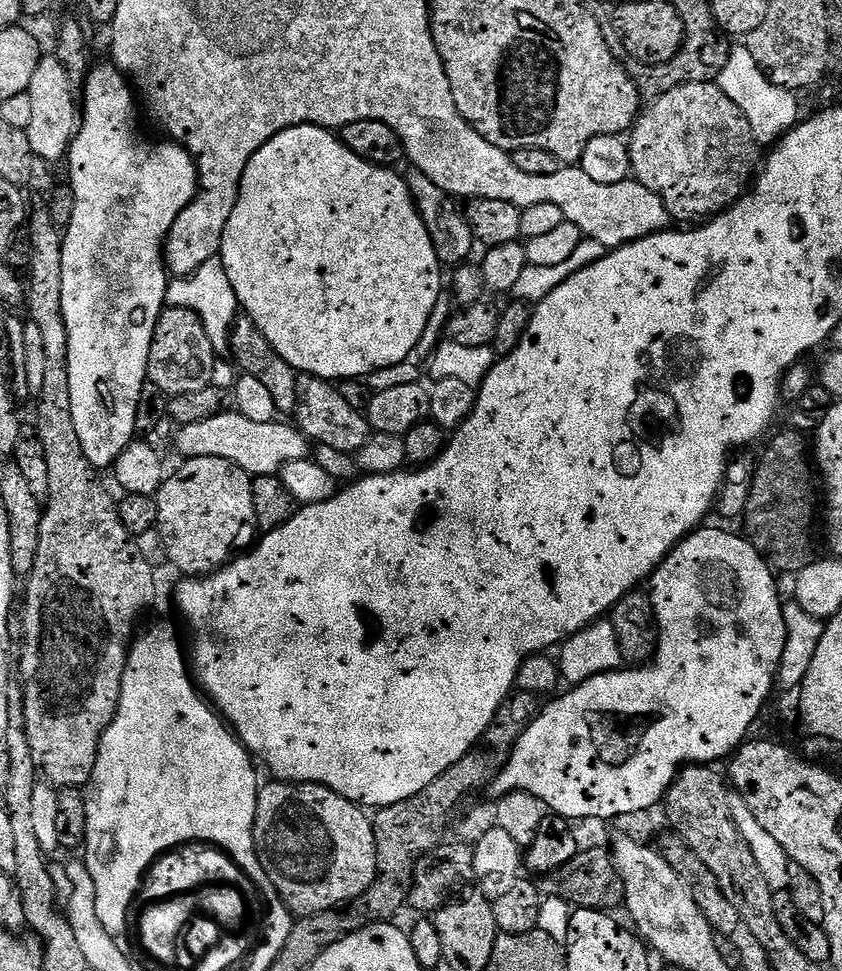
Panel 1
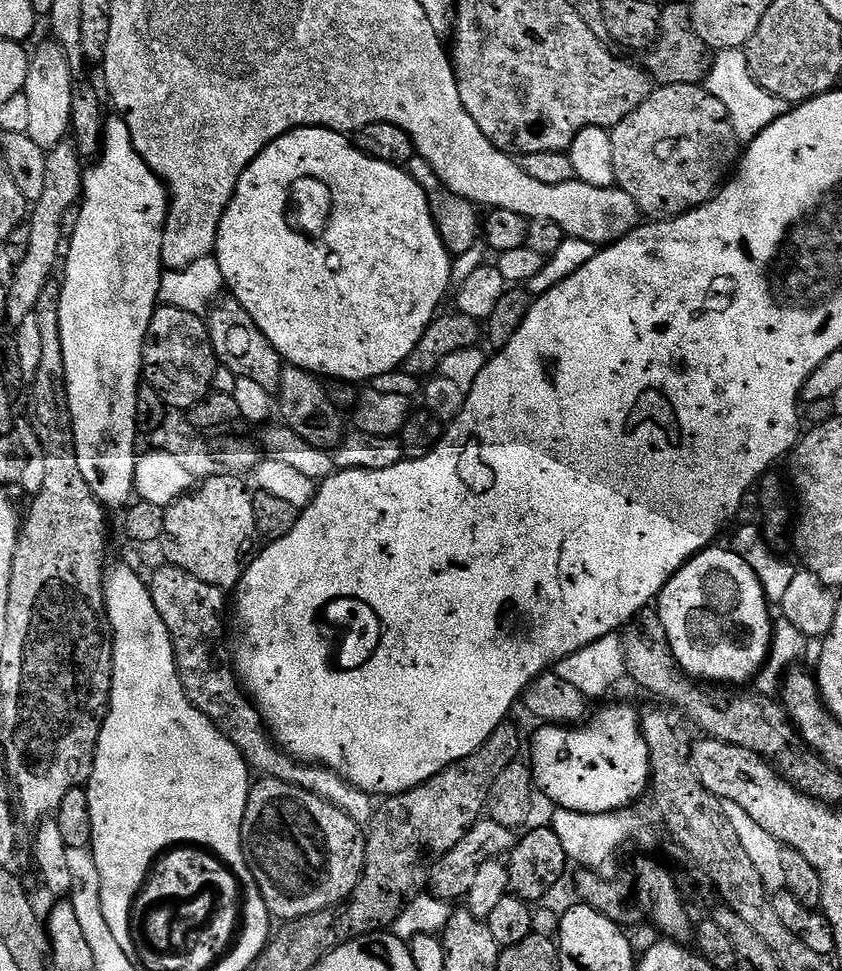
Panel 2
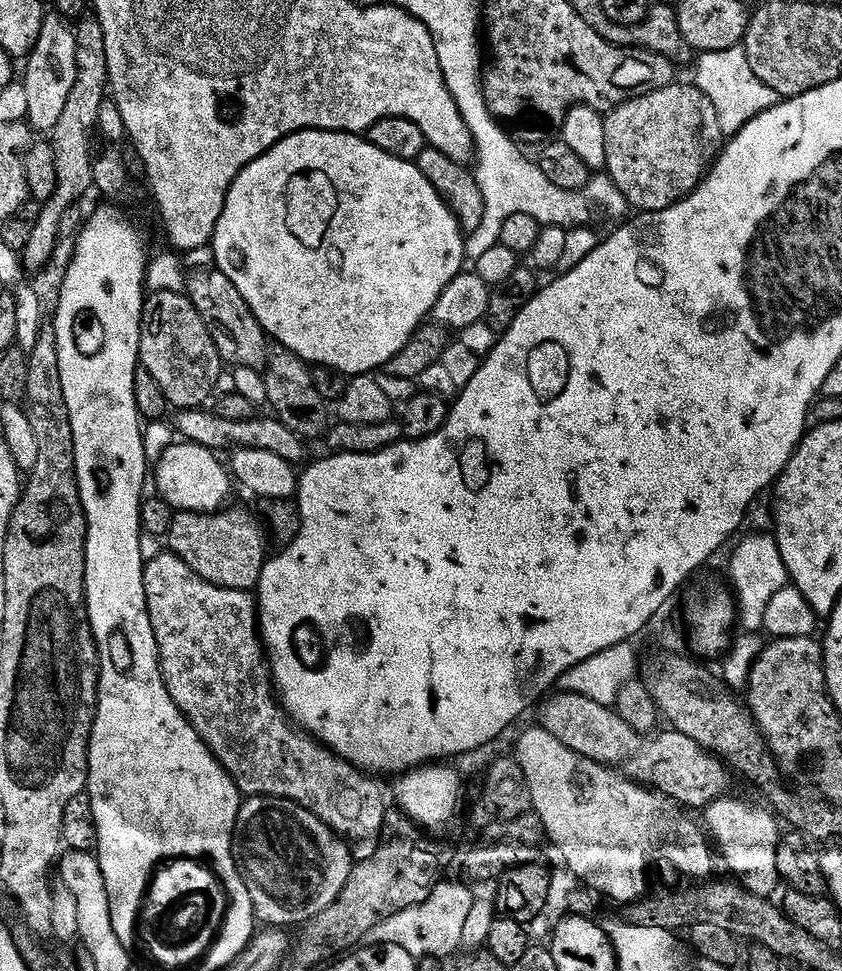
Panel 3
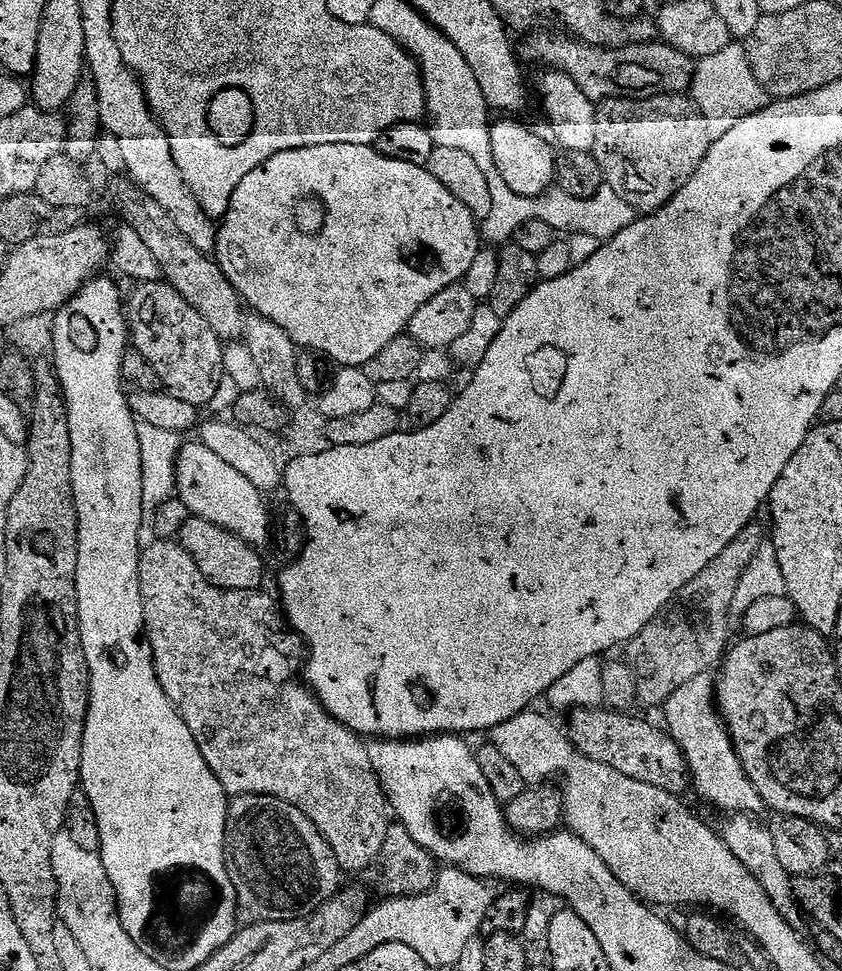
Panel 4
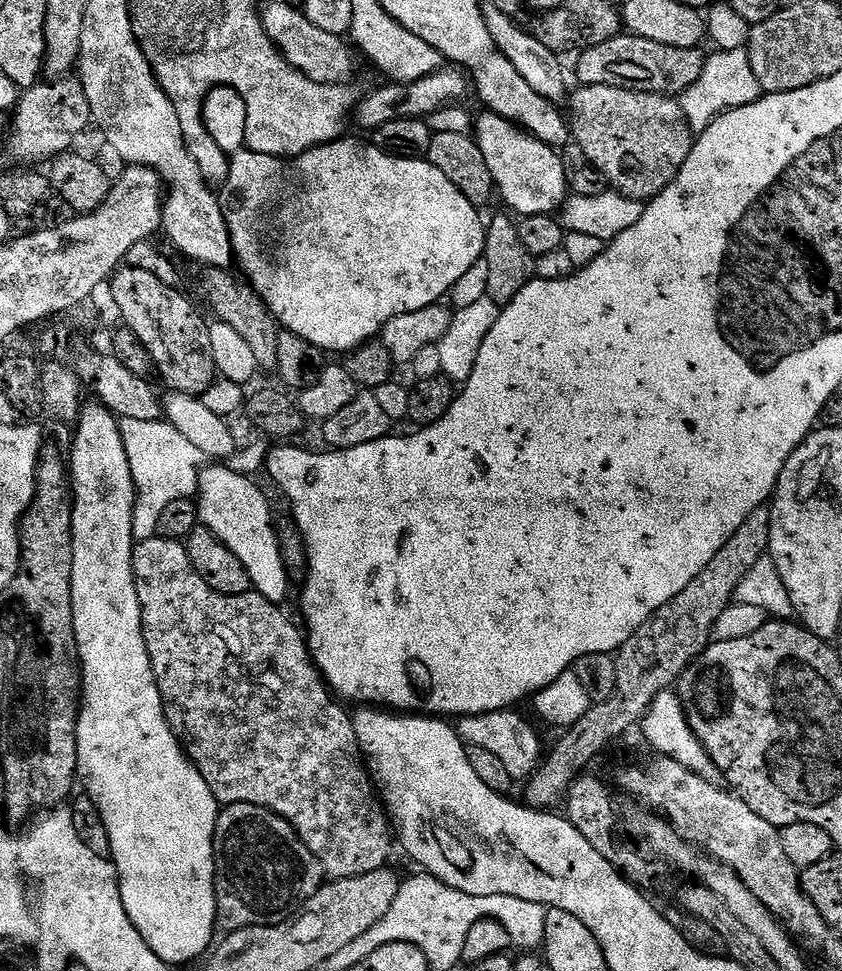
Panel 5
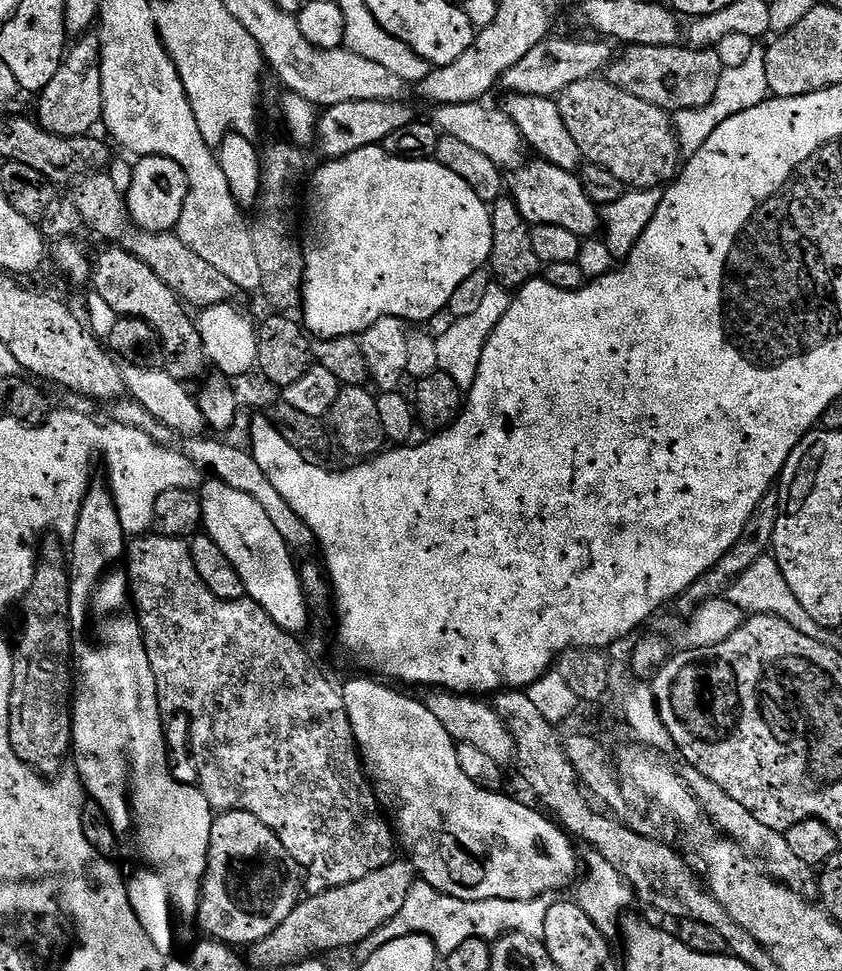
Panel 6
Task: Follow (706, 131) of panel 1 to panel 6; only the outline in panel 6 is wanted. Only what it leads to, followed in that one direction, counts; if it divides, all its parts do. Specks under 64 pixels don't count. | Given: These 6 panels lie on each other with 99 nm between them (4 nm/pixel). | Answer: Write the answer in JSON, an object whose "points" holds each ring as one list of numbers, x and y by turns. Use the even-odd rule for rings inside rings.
{"points":[[604,78,574,82,560,93,558,103,566,130,578,142,581,157,589,164,606,166,629,189,659,188,676,179,682,167,674,120,658,106,626,94]]}

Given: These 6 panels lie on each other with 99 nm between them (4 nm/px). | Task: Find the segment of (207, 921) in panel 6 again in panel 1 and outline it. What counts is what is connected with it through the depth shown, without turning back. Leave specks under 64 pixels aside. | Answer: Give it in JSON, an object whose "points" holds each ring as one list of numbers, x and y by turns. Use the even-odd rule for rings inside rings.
{"points":[[278,779,271,783,265,783,258,794,254,818,256,859,262,870,264,866,269,882,276,887,275,895,284,901,293,917,330,912,366,894,376,877,380,853,380,846,374,838,373,817,360,805,321,784,289,784]]}

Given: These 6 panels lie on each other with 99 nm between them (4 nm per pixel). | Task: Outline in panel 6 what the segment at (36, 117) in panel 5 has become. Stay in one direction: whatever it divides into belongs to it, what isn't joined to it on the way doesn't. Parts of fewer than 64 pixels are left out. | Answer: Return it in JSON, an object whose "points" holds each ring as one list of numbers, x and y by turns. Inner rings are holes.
{"points":[[85,34,67,49,58,74,50,78,50,86,39,93,38,100,38,123,41,128,56,136,87,136,93,131,95,124,99,125,103,121,99,35]]}

